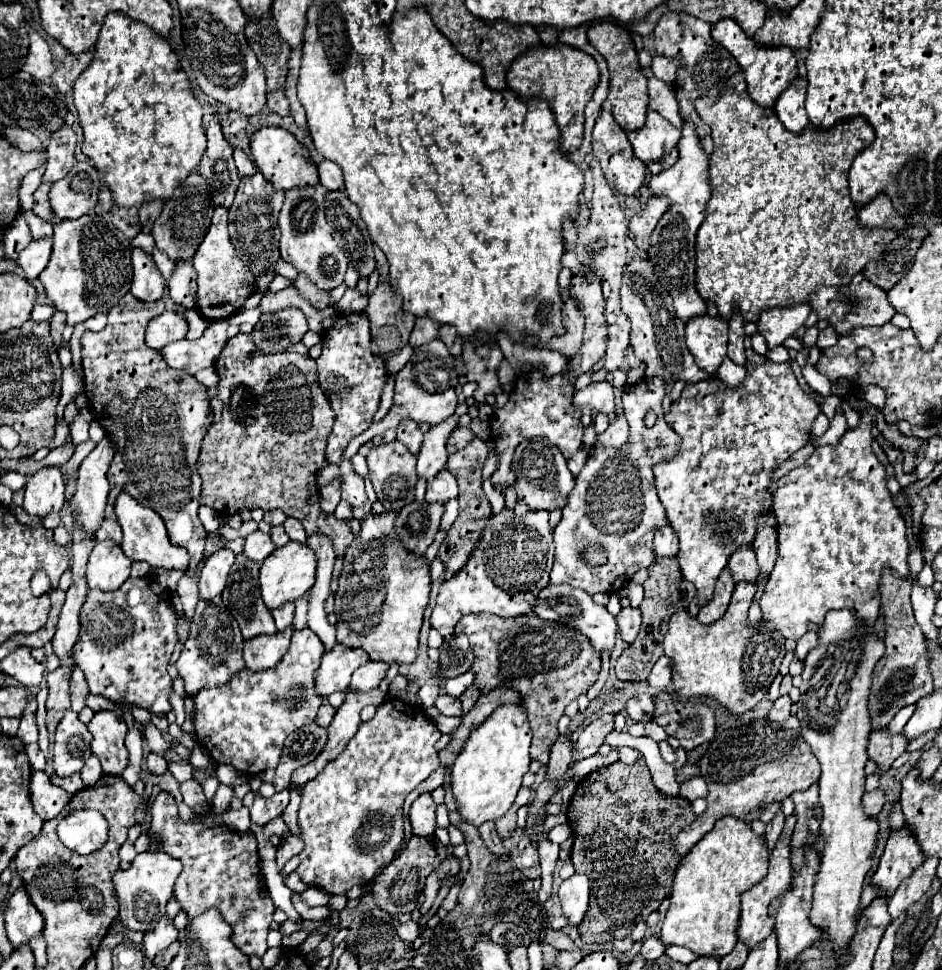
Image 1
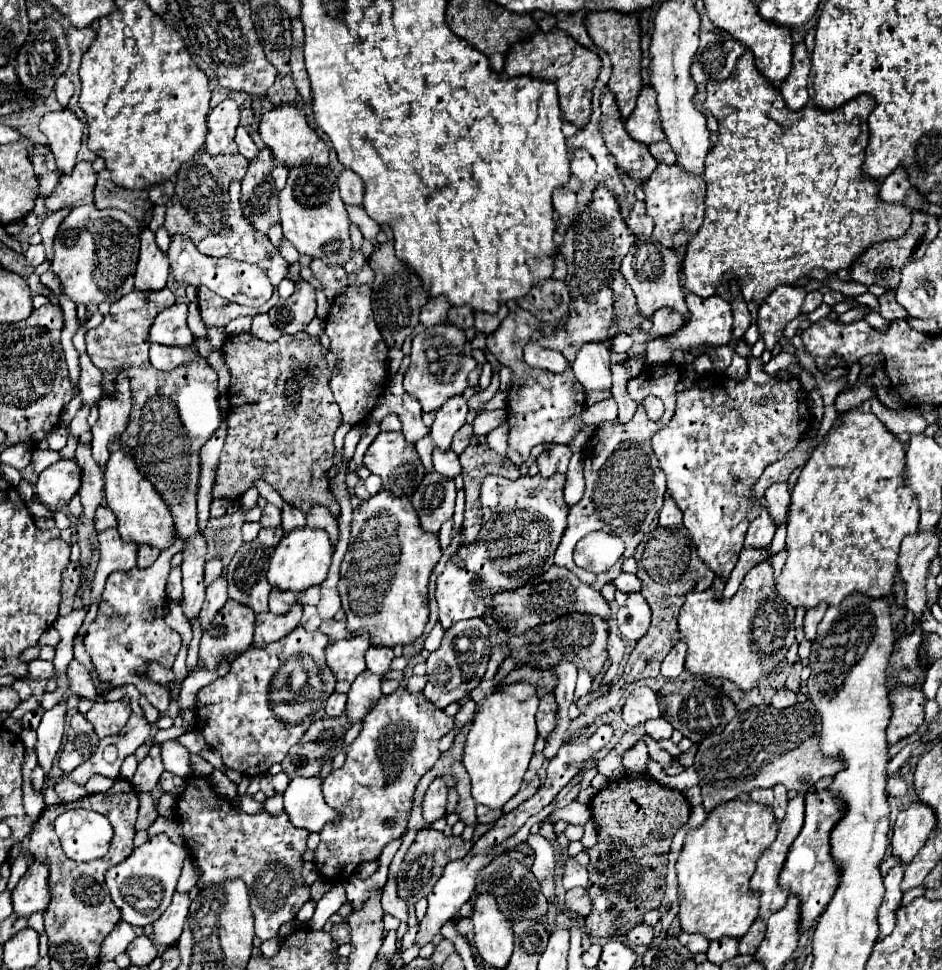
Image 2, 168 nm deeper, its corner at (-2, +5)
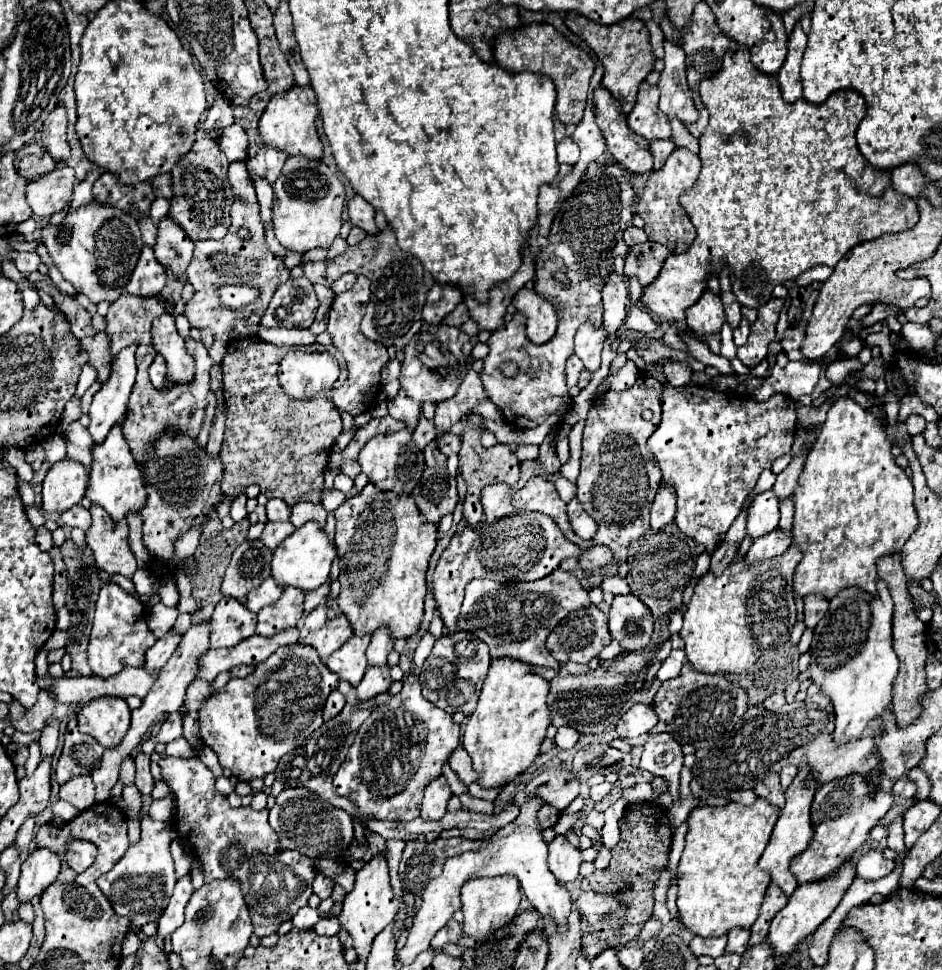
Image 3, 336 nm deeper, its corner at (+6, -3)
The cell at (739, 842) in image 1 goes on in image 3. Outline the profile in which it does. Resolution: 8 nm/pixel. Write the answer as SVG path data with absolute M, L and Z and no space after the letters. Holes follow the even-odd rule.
M756 798L752 806L730 802L726 806L698 806L690 812L686 848L678 864L678 914L684 928L708 938L722 936L736 926L750 928L754 924L760 912L764 892L770 884L770 876L758 866L758 860L770 840L778 814L780 810L764 798Z

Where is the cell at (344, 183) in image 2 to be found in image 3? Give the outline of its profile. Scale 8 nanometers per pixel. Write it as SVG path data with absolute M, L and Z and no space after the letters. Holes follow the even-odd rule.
M354 196L348 202L348 212L350 212L350 222L354 226L362 228L368 234L378 234L378 226L374 222L376 210L366 200L362 200L362 196Z

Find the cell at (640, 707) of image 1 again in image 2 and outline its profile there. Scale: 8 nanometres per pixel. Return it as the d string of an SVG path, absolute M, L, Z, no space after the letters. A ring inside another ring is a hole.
M646 686L640 690L634 690L626 698L626 704L622 708L622 718L628 726L638 726L638 724L644 724L646 720L658 718L658 716L660 716L660 708L658 708L656 692L652 692Z

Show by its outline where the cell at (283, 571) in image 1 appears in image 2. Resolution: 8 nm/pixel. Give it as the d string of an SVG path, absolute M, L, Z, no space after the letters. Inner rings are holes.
M318 528L292 530L276 546L276 550L270 558L270 568L266 572L266 578L268 578L268 584L272 588L302 592L314 584L324 582L324 578L328 574L330 560L332 560L332 546L330 546L328 534L324 530L318 530Z

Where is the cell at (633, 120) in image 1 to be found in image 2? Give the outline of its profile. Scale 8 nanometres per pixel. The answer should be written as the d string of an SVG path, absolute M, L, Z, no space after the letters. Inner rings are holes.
M606 10L606 12L590 12L584 20L586 30L592 38L592 42L602 48L610 60L612 60L612 76L608 82L610 92L616 96L618 108L620 108L620 116L622 120L626 120L636 104L636 96L642 88L642 80L640 80L640 26L638 26L638 18L634 14L622 14L616 10Z

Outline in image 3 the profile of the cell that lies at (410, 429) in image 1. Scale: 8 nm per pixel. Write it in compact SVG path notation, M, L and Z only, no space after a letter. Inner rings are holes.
M400 390L394 398L390 398L388 410L390 410L392 418L404 420L408 424L408 428L414 430L414 426L418 422L418 414L420 414L420 404L416 404L414 400L408 400L404 390Z

